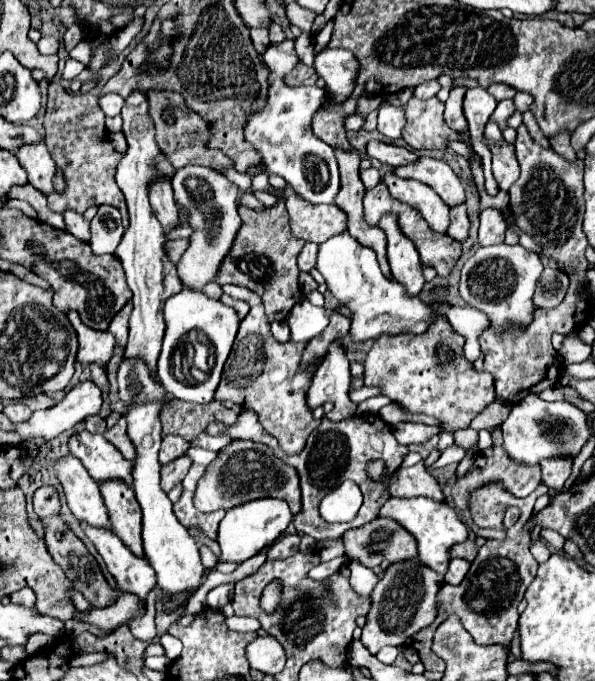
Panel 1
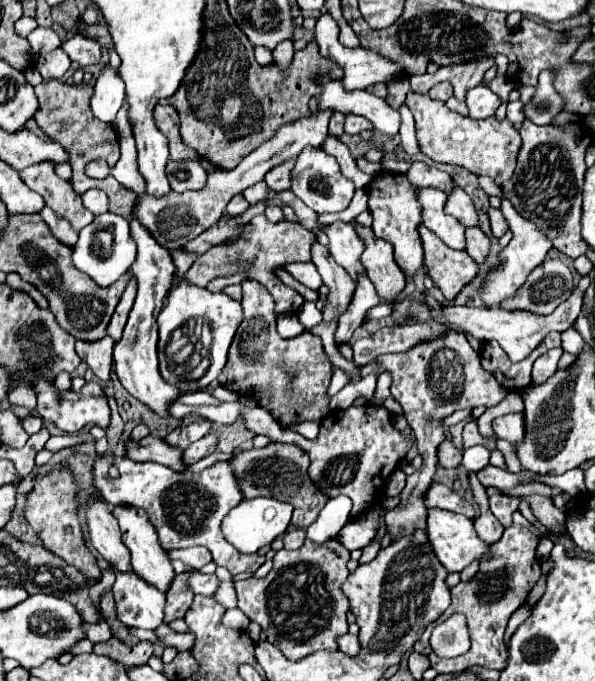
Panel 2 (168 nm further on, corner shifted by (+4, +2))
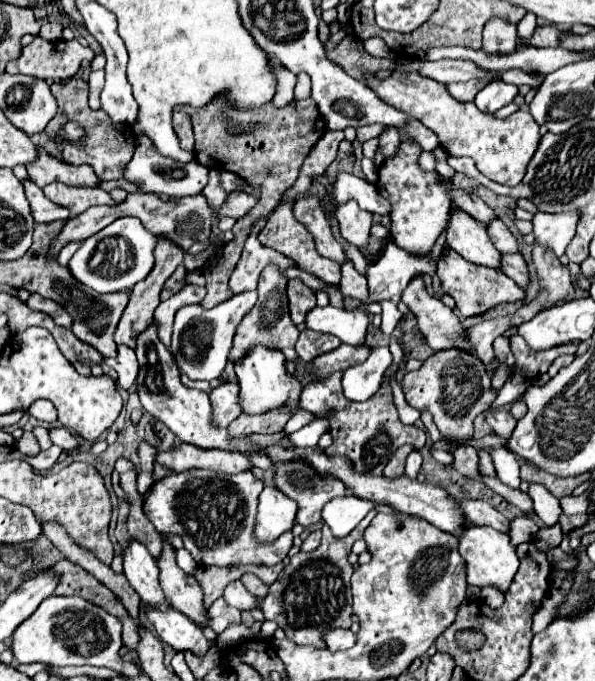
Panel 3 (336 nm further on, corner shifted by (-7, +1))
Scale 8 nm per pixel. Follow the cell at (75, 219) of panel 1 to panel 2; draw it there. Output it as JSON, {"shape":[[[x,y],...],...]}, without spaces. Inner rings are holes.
{"shape":[[[46,160],[34,166],[28,166],[24,168],[24,172],[20,172],[20,176],[34,192],[38,192],[44,198],[46,206],[52,208],[56,216],[70,222],[72,230],[78,232],[90,222],[88,210],[82,206],[80,196],[72,190],[68,180],[62,180],[60,176],[54,174],[52,162]]]}

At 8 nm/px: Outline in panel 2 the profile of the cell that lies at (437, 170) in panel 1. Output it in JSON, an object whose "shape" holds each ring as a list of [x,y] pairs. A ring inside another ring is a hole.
{"shape":[[[452,182],[452,190],[446,194],[444,212],[450,214],[450,216],[454,216],[462,226],[478,226],[478,216],[476,216],[472,200],[454,182]]]}

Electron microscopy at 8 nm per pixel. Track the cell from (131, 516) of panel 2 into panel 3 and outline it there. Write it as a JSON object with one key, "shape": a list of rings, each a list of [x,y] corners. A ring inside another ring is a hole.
{"shape":[[[165,543],[163,555],[157,561],[157,565],[161,571],[161,587],[167,599],[171,601],[171,607],[187,615],[197,625],[207,627],[209,619],[207,619],[207,609],[203,607],[203,589],[199,587],[193,575],[187,575],[177,567],[175,549],[169,543]]]}

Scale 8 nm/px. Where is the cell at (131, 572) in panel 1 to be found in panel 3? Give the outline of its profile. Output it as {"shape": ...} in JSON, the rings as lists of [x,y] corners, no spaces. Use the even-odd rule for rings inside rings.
{"shape":[[[143,607],[149,621],[155,625],[155,631],[163,643],[173,647],[175,651],[191,651],[193,655],[205,655],[211,647],[211,643],[205,639],[203,631],[187,619],[183,613],[171,609],[171,611],[151,611],[149,607]]]}

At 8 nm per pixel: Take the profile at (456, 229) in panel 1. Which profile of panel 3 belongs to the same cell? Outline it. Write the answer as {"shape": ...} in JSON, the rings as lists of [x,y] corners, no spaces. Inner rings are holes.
{"shape":[[[503,255],[503,273],[511,277],[519,287],[527,287],[531,281],[523,255]]]}

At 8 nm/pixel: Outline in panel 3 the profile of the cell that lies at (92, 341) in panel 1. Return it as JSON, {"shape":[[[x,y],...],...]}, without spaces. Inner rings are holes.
{"shape":[[[119,345],[119,355],[115,359],[105,359],[105,363],[117,371],[117,383],[123,389],[129,389],[135,383],[139,375],[139,361],[133,349],[129,349],[127,345]]]}

